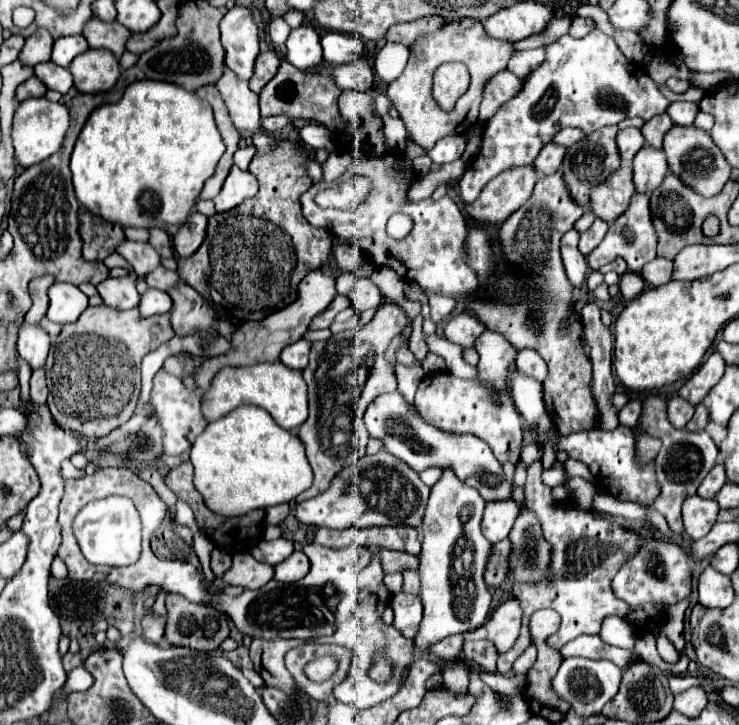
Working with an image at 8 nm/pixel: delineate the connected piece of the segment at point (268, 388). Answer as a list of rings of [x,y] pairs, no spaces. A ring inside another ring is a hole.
[[[264,362],[246,368],[224,366],[212,378],[212,384],[204,394],[206,396],[202,396],[202,416],[206,422],[218,420],[242,404],[254,404],[268,410],[276,424],[290,432],[296,432],[294,428],[298,428],[308,418],[307,385],[302,372],[288,368],[282,362]]]

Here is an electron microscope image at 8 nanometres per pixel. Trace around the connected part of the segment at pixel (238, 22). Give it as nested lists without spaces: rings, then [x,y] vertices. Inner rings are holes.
[[[232,8],[220,22],[222,48],[226,52],[226,66],[232,68],[240,78],[250,78],[254,62],[260,52],[258,48],[258,26],[250,16],[248,8]]]

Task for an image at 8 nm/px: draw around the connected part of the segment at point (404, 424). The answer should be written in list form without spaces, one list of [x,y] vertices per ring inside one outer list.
[[[398,390],[380,394],[374,402],[370,402],[364,420],[370,436],[380,440],[388,454],[400,458],[412,470],[424,472],[434,466],[442,470],[452,470],[456,478],[462,478],[464,484],[476,488],[484,500],[512,496],[510,494],[512,484],[506,482],[502,464],[494,458],[490,446],[484,440],[472,434],[456,434],[456,432],[436,428],[434,424],[424,420],[422,414],[416,410],[416,406],[410,406]]]

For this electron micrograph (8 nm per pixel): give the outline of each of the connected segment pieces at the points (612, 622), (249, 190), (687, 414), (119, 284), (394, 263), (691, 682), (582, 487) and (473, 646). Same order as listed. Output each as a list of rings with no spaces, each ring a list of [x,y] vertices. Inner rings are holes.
[[[608,616],[608,618],[602,620],[602,628],[600,628],[598,636],[606,644],[614,644],[614,646],[620,646],[620,648],[632,648],[634,640],[636,640],[636,630],[624,618]]]
[[[232,166],[228,178],[224,180],[220,194],[214,198],[216,210],[228,212],[228,210],[236,208],[240,202],[244,202],[246,198],[254,198],[256,192],[258,192],[256,178],[250,172],[240,170],[238,166]]]
[[[676,396],[668,402],[668,420],[676,428],[684,428],[686,422],[692,418],[692,414],[694,414],[694,406],[690,402],[682,400],[680,396]]]
[[[130,274],[126,278],[106,278],[96,286],[98,294],[102,296],[104,304],[118,310],[130,310],[138,306],[138,292],[136,292],[136,276]]]
[[[342,90],[338,98],[338,110],[340,110],[340,116],[348,122],[348,128],[356,136],[362,134],[362,140],[370,144],[368,146],[370,150],[362,148],[362,158],[356,158],[352,166],[362,166],[362,174],[370,174],[372,180],[378,182],[378,196],[374,196],[372,204],[366,208],[358,206],[356,210],[338,210],[338,208],[324,210],[314,202],[316,192],[326,188],[324,182],[318,182],[318,184],[312,184],[310,190],[304,192],[300,198],[304,218],[312,226],[328,228],[338,240],[356,244],[360,250],[364,250],[372,258],[376,266],[394,268],[400,274],[400,278],[416,282],[424,292],[464,296],[464,298],[478,296],[478,288],[480,288],[478,280],[474,278],[474,272],[466,266],[466,260],[464,260],[464,236],[466,236],[468,226],[458,204],[450,196],[444,196],[440,200],[426,198],[420,202],[408,202],[408,190],[412,182],[416,180],[416,176],[408,176],[406,172],[402,172],[404,178],[392,176],[392,170],[396,168],[400,158],[388,146],[388,140],[382,132],[382,118],[372,108],[372,98],[368,92]],[[394,212],[404,212],[412,216],[414,228],[408,234],[408,240],[392,240],[386,234],[386,222]],[[400,266],[404,266],[404,272],[400,272]]]
[[[670,676],[668,684],[670,684],[672,694],[678,694],[678,692],[690,688],[690,686],[700,686],[702,680],[696,678],[696,676]]]
[[[576,476],[576,478],[568,478],[566,484],[568,484],[570,492],[572,492],[574,502],[578,502],[584,508],[592,508],[592,498],[596,494],[596,486],[590,480]]]
[[[464,642],[464,654],[470,656],[472,662],[482,666],[486,672],[496,672],[496,656],[494,646],[490,642]]]

